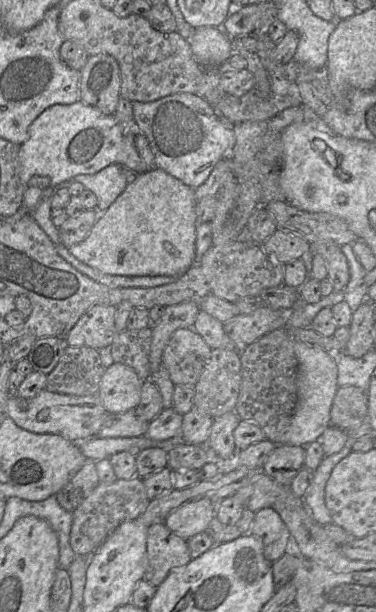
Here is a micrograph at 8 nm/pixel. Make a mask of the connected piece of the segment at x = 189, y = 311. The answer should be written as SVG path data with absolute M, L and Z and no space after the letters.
M184 302L165 307L159 322L153 327L149 361L151 372L162 366L163 352L172 335L182 328L193 327L200 308L194 302Z

